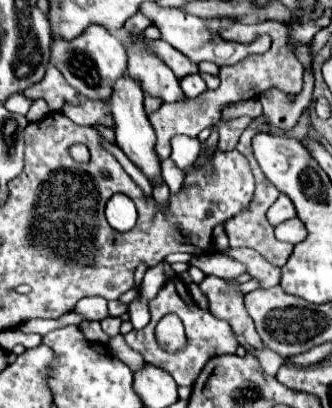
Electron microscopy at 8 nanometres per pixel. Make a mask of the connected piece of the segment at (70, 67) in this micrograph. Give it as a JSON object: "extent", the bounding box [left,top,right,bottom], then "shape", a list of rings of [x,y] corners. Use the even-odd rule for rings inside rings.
{"extent":[51,26,127,100],"shape":[[[89,26],[83,34],[73,40],[65,40],[61,36],[53,38],[51,44],[51,62],[63,74],[63,78],[85,98],[93,100],[109,100],[109,92],[113,92],[113,84],[127,72],[127,52],[119,38],[115,38],[103,26]]]}

